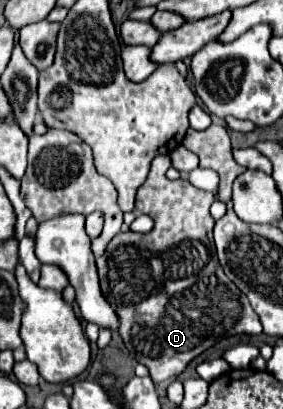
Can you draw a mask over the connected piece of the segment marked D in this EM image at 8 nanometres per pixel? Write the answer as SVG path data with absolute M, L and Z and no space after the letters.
M209 126L207 130L197 131L188 128L182 144L199 157L199 167L210 168L219 174L219 188L215 192L205 192L193 188L185 180L169 180L166 177L167 170L171 167L171 159L168 154L157 155L151 162L151 172L147 180L137 190L137 210L149 214L155 222L153 230L147 234L139 232L119 232L113 236L113 240L107 244L105 252L97 258L97 272L101 282L101 292L105 300L115 308L115 314L119 316L119 336L123 338L123 344L131 344L133 354L137 354L137 362L145 364L149 368L149 374L155 384L161 384L165 378L175 378L179 370L185 370L185 366L211 348L221 338L233 336L233 334L261 334L261 322L253 308L249 306L249 300L241 290L223 274L223 268L219 266L215 258L215 244L211 238L213 230L213 218L209 214L209 206L215 200L229 202L231 200L231 182L243 172L241 166L231 158L231 144L227 130L223 126Z

